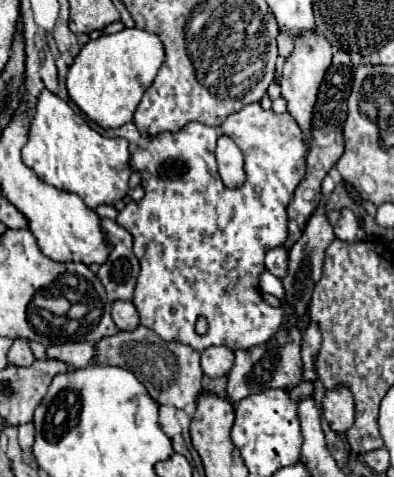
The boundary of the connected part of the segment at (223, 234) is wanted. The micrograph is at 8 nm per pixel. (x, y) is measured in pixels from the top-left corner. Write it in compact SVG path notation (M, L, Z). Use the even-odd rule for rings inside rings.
M251 103L237 113L231 113L225 123L217 127L191 121L175 133L147 137L147 147L137 147L131 153L129 165L133 171L141 173L145 197L141 203L131 201L125 205L115 221L133 235L133 249L141 263L133 295L141 325L153 329L161 339L185 343L197 351L205 351L211 345L225 345L233 351L249 349L275 335L285 313L279 307L269 307L261 299L257 277L265 269L265 253L283 245L287 237L287 205L295 187L305 177L305 155L307 145L303 145L303 131L295 125L291 113L279 115L273 109L263 109L261 103ZM221 135L231 137L245 155L247 179L239 189L225 187L217 173L215 145ZM199 317L205 317L209 323L205 335L195 333Z

